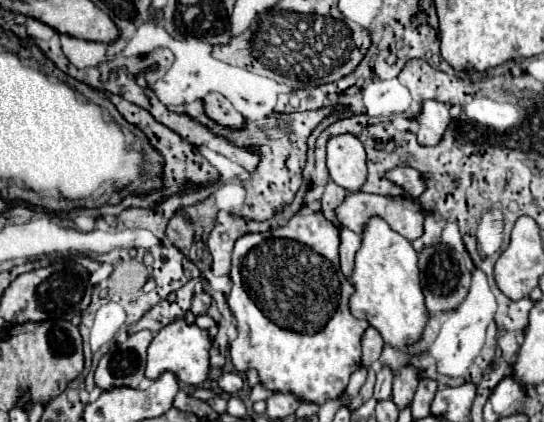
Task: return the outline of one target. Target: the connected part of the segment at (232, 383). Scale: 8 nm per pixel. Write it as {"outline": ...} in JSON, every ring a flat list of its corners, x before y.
{"outline":[[224,372,218,378,218,386,228,394,236,394,242,388,242,384,244,384,244,380,236,372]]}

